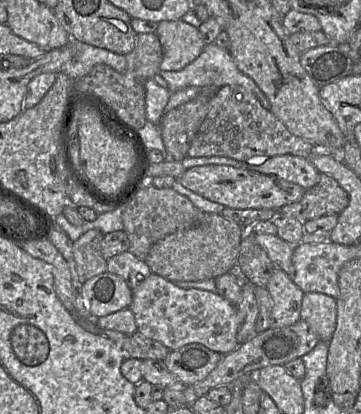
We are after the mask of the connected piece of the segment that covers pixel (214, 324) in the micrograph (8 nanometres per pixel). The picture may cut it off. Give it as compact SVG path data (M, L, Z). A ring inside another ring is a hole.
M150 273L132 290L132 301L128 308L134 315L137 332L162 343L170 351L188 344L201 344L220 355L226 355L239 346L236 306L217 292L180 288Z

